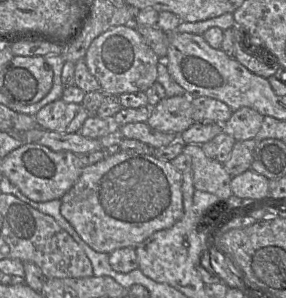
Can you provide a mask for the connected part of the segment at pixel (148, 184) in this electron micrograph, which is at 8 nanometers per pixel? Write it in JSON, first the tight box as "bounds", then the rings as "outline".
{"bounds":[60,151,183,254],"outline":[[[109,151],[103,160],[83,168],[78,181],[61,198],[60,212],[81,239],[97,252],[109,254],[124,247],[135,249],[152,234],[172,227],[183,217],[182,180],[182,172],[169,161],[138,152]]]}

